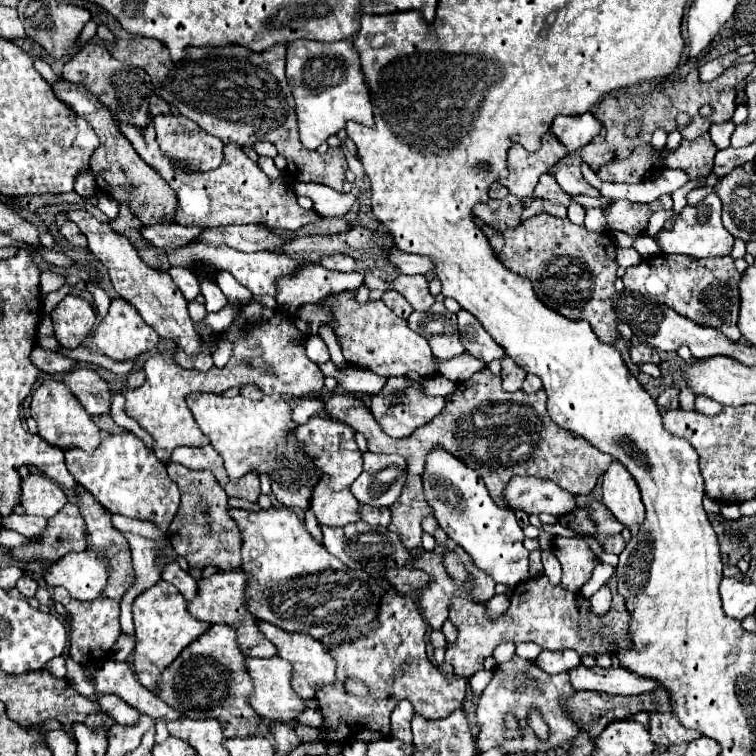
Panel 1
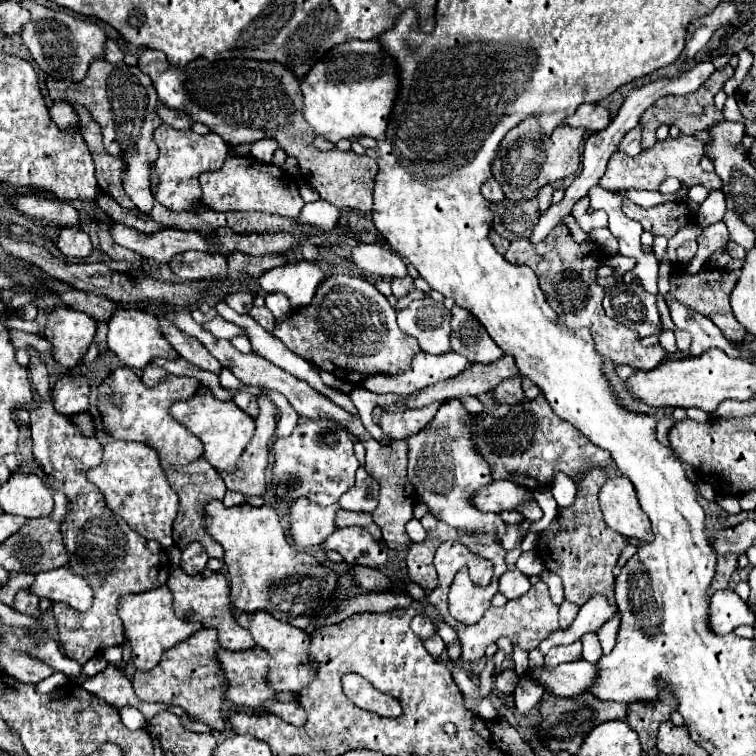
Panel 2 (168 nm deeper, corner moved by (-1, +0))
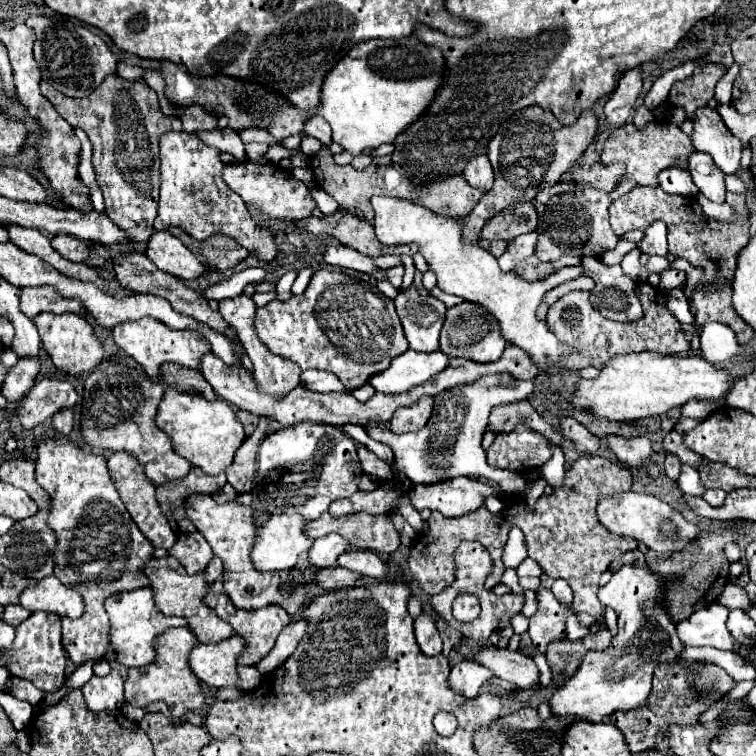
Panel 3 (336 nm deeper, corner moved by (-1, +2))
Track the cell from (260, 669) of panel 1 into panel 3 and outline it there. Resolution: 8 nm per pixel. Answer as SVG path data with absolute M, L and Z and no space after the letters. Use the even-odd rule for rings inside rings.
M234 635L222 643L198 645L190 653L192 671L210 687L236 687L238 677L238 657L244 651L244 639Z

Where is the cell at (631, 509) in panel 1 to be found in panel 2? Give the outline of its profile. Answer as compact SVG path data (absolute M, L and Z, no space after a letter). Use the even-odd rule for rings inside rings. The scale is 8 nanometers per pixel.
M610 477L602 485L598 499L604 521L612 531L646 543L654 541L648 515L640 509L636 489L628 477Z

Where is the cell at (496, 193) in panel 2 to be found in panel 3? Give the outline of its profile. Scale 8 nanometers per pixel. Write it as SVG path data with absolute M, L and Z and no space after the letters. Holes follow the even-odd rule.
M480 155L480 157L470 159L468 167L464 167L464 179L480 191L490 191L494 183L494 173L492 173L492 165L488 157Z

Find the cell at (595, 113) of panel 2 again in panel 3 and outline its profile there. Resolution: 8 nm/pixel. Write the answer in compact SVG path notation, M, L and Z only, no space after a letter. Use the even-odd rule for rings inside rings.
M640 69L626 71L624 77L618 81L618 89L612 93L612 97L604 105L604 115L610 125L624 125L626 123L640 89L642 89Z

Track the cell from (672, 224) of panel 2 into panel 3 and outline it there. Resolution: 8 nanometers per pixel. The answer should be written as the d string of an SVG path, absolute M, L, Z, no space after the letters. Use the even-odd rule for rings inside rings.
M634 187L630 193L622 195L610 205L610 225L616 235L624 235L630 229L646 229L652 221L660 219L668 225L668 249L672 255L678 255L686 261L690 261L694 267L704 267L706 277L698 285L704 287L704 283L728 283L734 275L736 267L736 257L748 245L750 235L748 235L748 207L744 195L730 193L730 205L738 211L740 223L738 225L728 225L720 221L712 221L704 215L702 207L698 205L696 197L682 197L682 195L670 195L664 193L662 187Z

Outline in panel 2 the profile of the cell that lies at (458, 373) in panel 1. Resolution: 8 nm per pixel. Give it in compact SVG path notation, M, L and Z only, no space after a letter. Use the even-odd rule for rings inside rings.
M418 353L412 357L410 369L400 373L400 375L376 375L368 377L362 381L368 391L384 395L384 393L394 393L394 395L410 395L418 389L430 387L436 381L444 381L450 377L456 377L458 373L464 371L468 361L460 357L458 353L446 353L446 355L426 355Z

